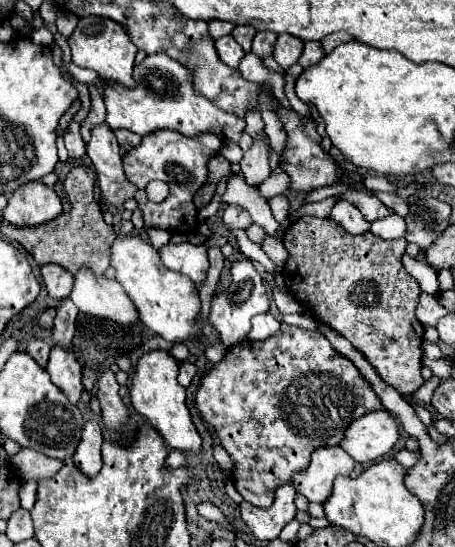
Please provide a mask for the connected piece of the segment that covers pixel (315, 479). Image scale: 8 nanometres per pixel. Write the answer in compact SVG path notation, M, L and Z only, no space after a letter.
M326 446L312 454L310 466L304 472L294 474L292 484L298 494L304 494L310 502L324 504L332 494L332 482L338 474L358 478L364 466L350 458L340 446Z

